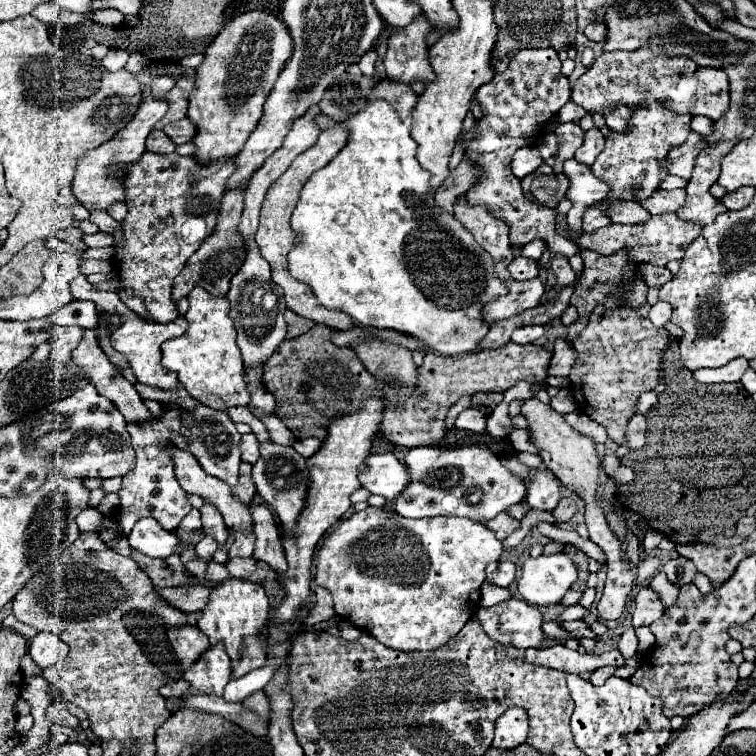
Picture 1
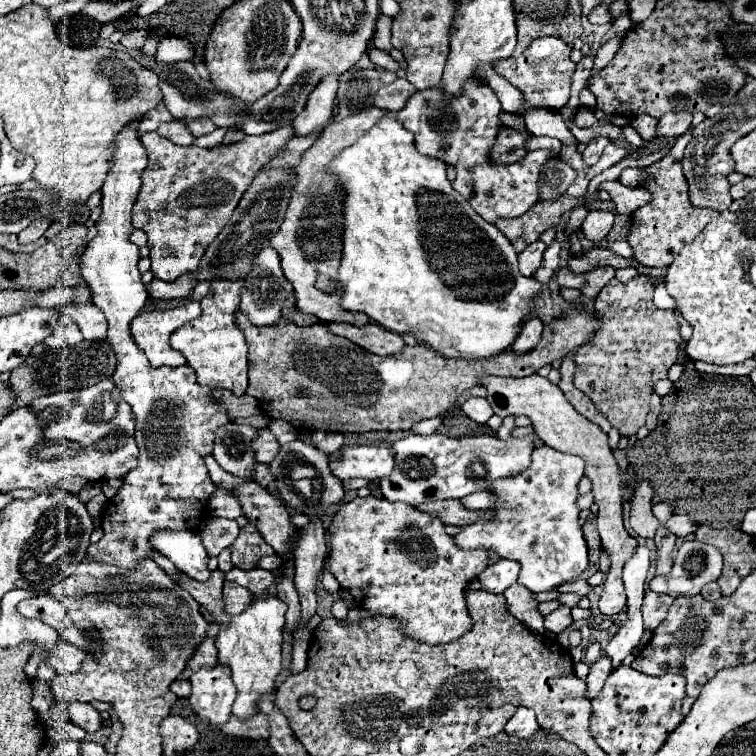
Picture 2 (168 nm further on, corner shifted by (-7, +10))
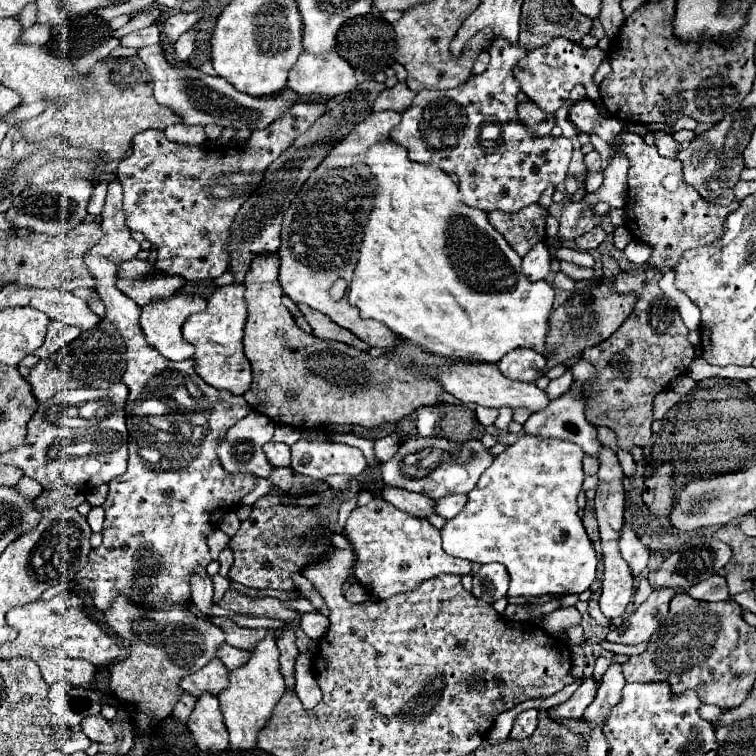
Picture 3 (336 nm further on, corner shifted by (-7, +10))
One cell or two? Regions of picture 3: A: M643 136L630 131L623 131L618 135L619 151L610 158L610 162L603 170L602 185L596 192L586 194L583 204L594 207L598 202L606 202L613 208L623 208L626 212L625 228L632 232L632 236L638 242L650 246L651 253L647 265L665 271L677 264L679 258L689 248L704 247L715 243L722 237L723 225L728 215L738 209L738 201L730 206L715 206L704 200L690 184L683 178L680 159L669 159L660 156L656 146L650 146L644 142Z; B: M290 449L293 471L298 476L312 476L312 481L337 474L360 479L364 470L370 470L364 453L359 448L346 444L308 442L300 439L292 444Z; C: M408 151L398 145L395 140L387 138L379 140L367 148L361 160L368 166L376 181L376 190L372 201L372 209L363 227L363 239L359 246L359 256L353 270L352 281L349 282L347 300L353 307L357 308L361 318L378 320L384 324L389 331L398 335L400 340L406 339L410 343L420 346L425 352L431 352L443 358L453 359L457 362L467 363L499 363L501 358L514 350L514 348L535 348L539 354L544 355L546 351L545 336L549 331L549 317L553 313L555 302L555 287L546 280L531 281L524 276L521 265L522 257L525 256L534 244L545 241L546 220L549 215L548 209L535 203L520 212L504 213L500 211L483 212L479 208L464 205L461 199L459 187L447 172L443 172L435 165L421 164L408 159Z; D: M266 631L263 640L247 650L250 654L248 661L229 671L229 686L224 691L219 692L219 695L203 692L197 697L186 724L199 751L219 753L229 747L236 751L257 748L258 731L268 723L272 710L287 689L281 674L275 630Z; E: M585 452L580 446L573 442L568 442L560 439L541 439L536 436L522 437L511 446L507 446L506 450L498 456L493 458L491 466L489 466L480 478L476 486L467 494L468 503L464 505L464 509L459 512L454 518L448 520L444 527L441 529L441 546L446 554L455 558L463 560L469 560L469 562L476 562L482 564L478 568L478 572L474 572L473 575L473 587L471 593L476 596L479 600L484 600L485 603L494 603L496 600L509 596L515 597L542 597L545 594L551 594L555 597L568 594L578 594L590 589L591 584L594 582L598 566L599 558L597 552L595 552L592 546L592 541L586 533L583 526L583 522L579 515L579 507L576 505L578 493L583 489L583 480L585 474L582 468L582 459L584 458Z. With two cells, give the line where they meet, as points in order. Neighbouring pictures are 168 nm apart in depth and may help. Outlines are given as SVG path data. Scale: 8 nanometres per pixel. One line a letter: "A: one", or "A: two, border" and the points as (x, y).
A: two, border (618, 152), (623, 152), (629, 160), (629, 167), (626, 173), (626, 201), (623, 207)
B: one
C: two, border (487, 213), (486, 217), (489, 223), (521, 257)
D: two, border (217, 695), (223, 724), (228, 732), (229, 746)
E: two, border (482, 565), (489, 562), (498, 562), (507, 569), (508, 594)

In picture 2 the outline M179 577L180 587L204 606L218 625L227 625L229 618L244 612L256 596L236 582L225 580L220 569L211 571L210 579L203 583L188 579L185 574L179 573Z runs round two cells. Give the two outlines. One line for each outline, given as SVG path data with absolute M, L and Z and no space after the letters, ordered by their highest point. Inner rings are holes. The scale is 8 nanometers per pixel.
M220 569L211 571L210 579L207 582L197 583L188 579L185 574L179 573L180 587L188 591L196 602L204 606L218 625L227 625L231 615L226 613L223 599L223 585L225 582L225 573Z
M225 580L223 585L223 599L226 613L231 616L238 615L252 604L256 594L250 593L247 588L239 586L234 581Z

